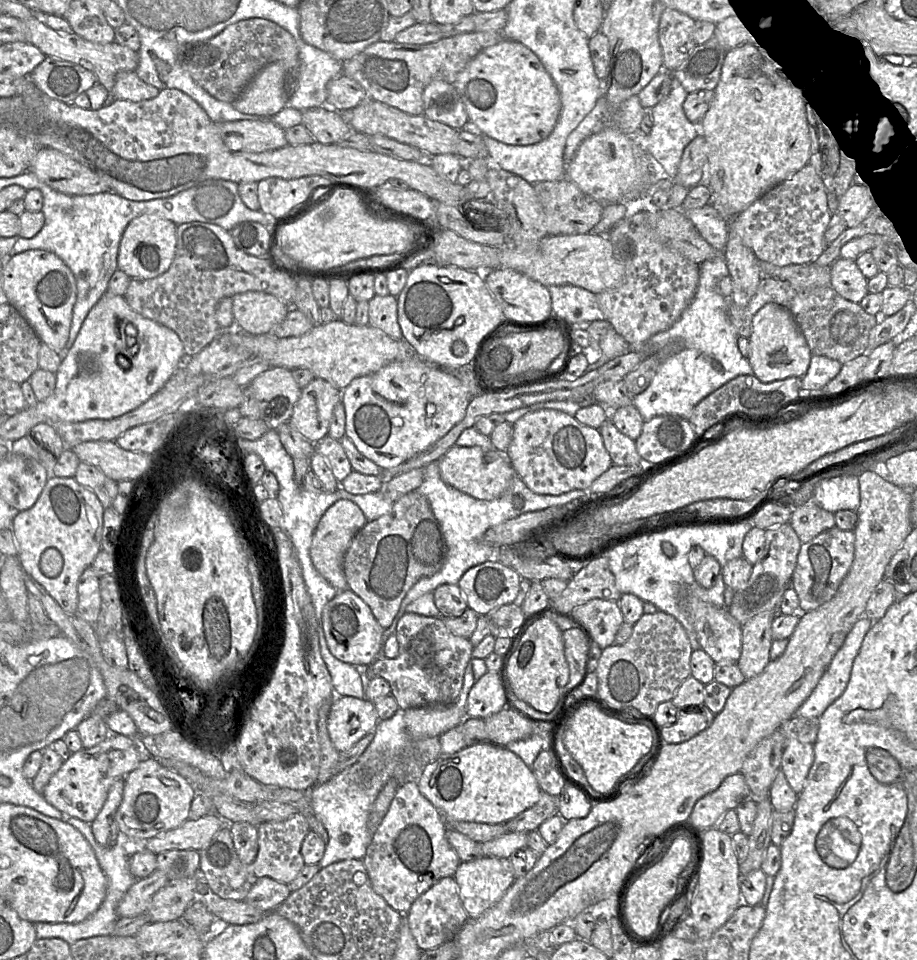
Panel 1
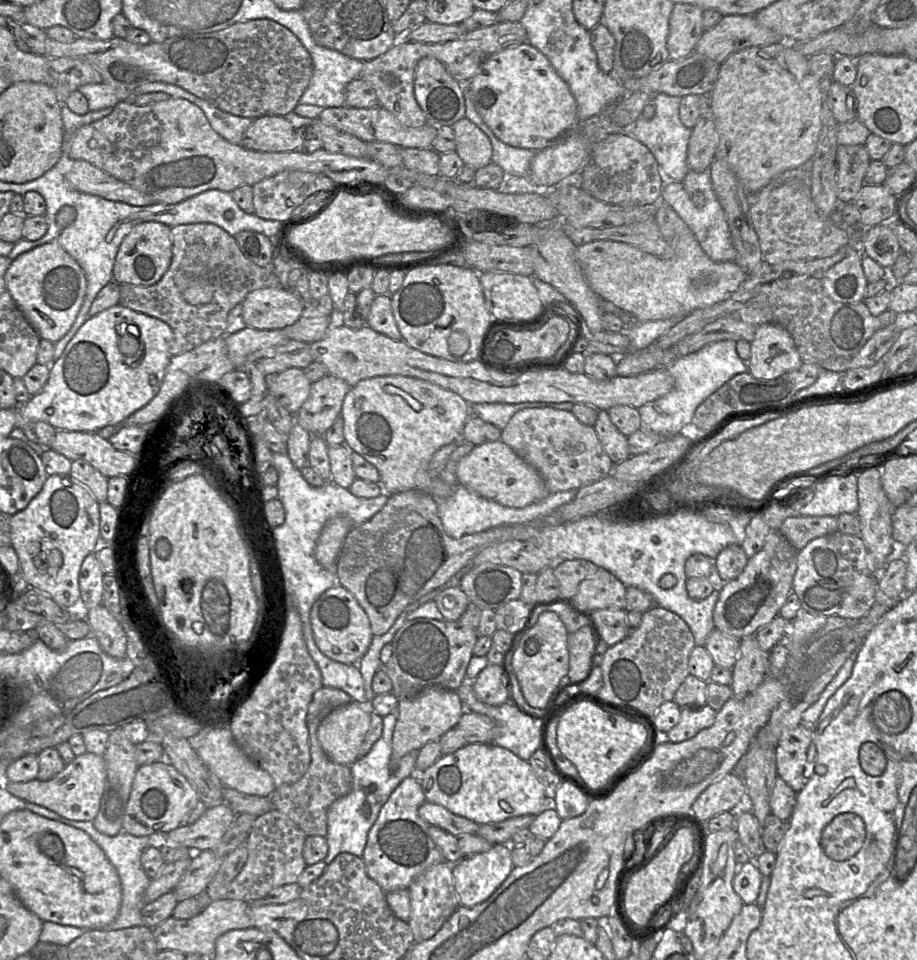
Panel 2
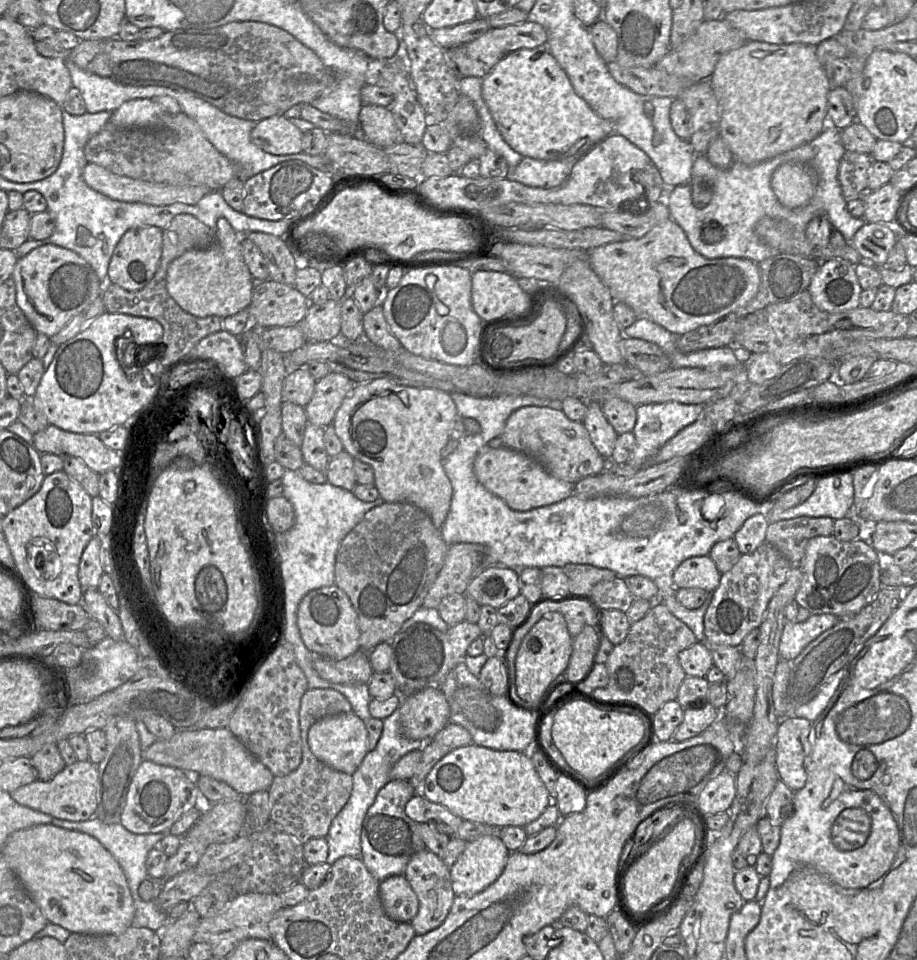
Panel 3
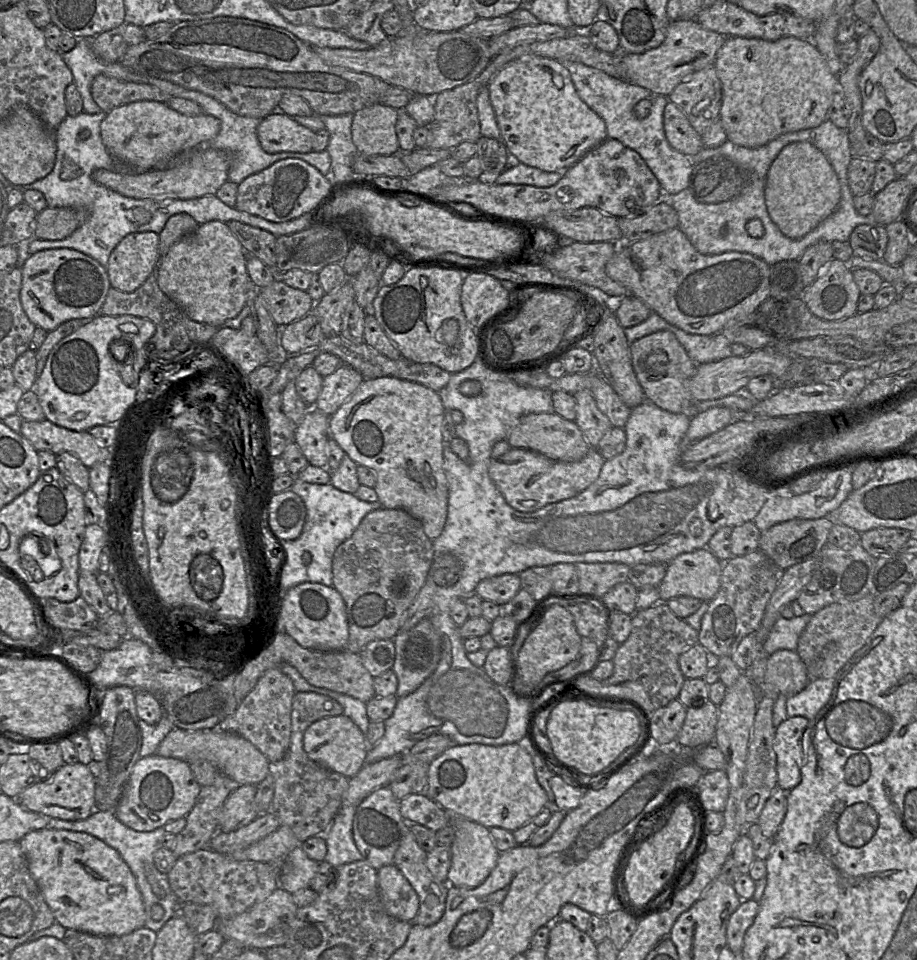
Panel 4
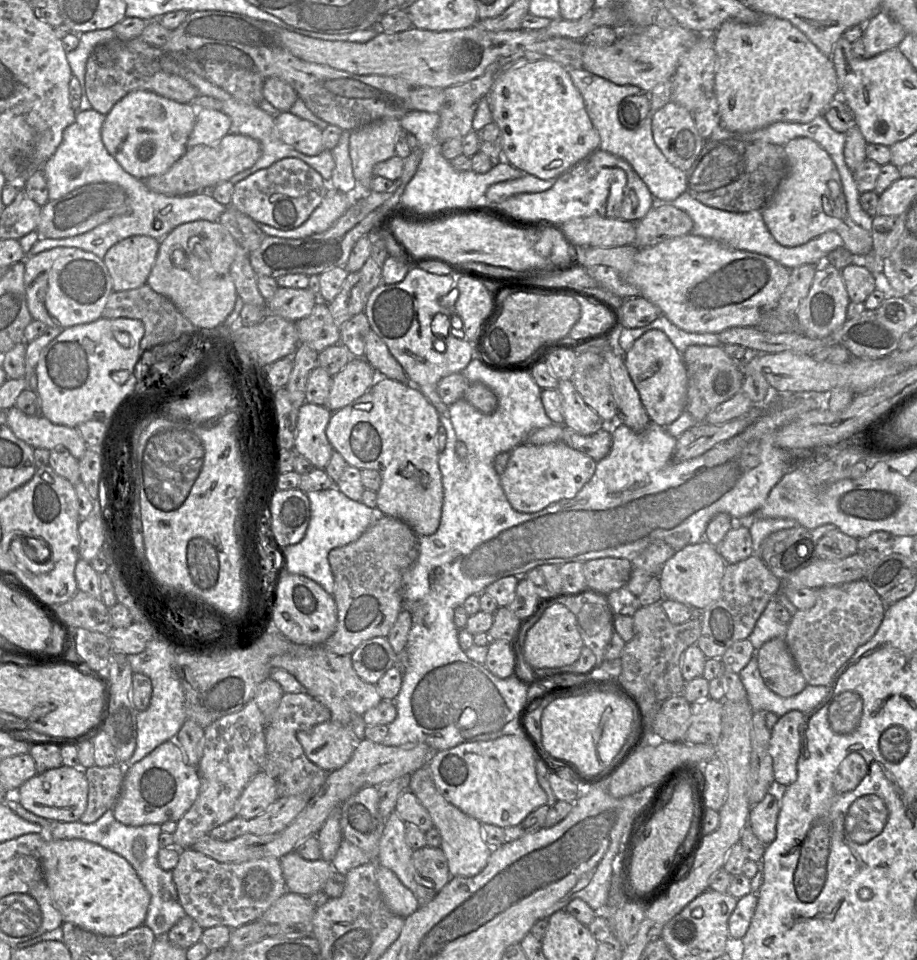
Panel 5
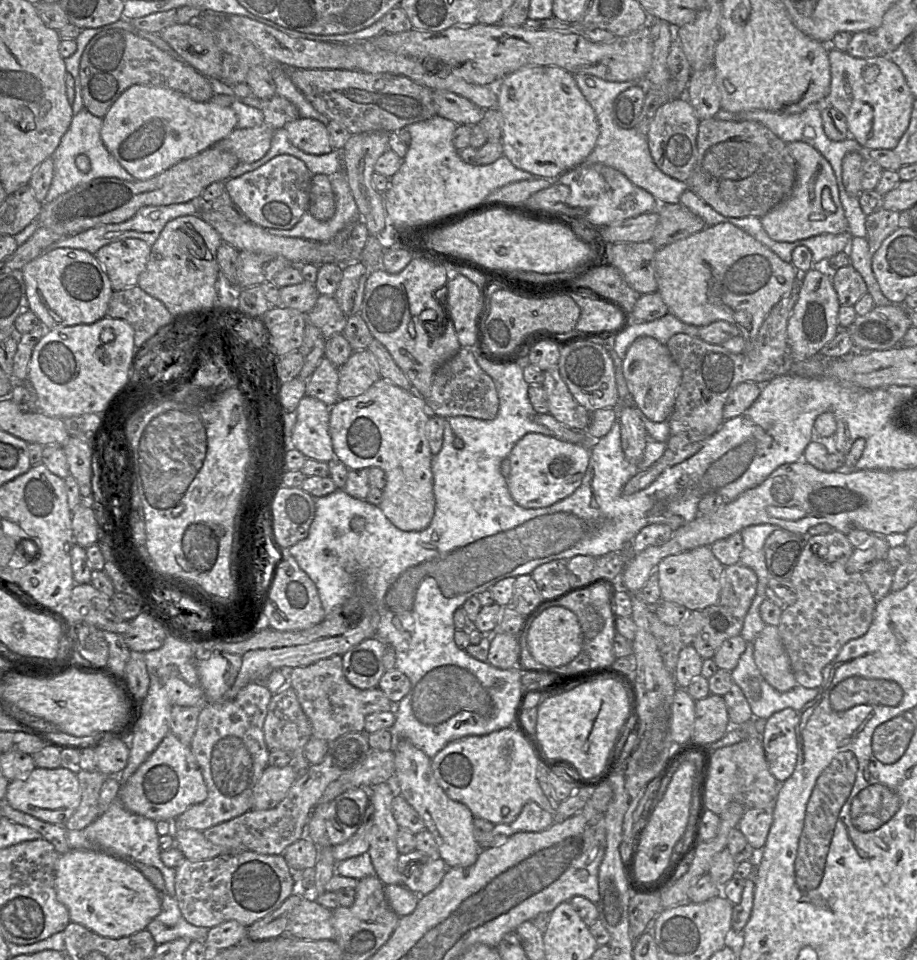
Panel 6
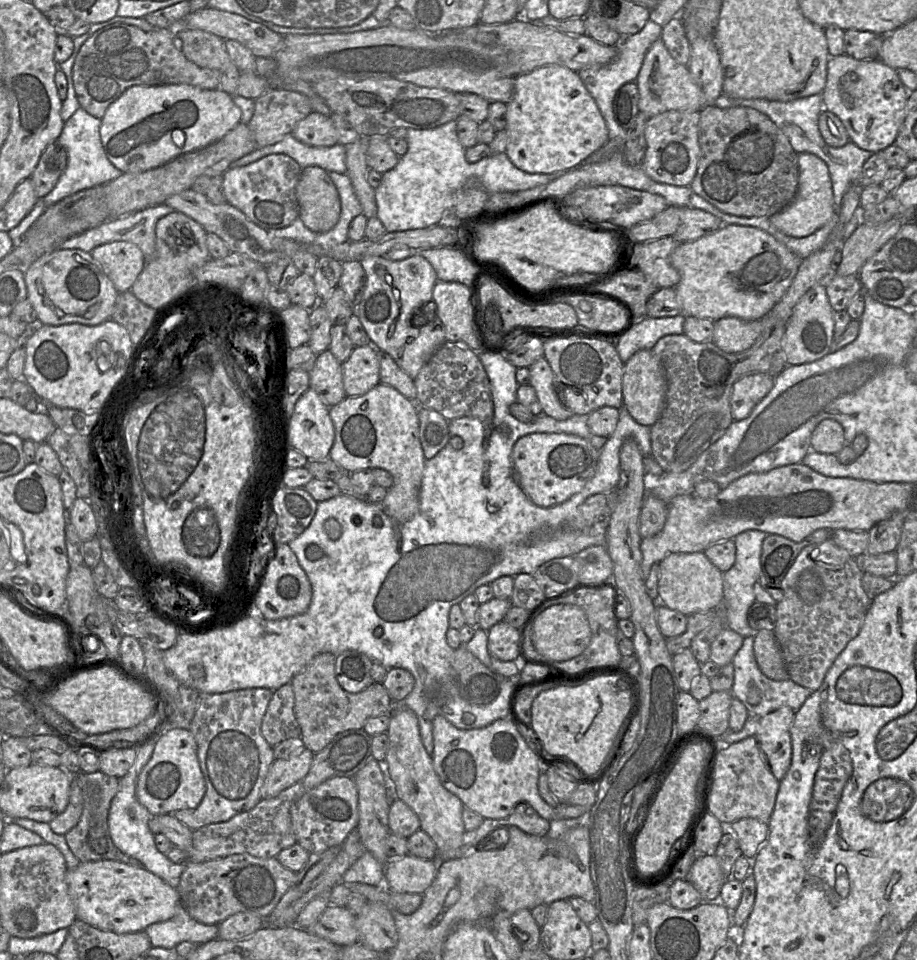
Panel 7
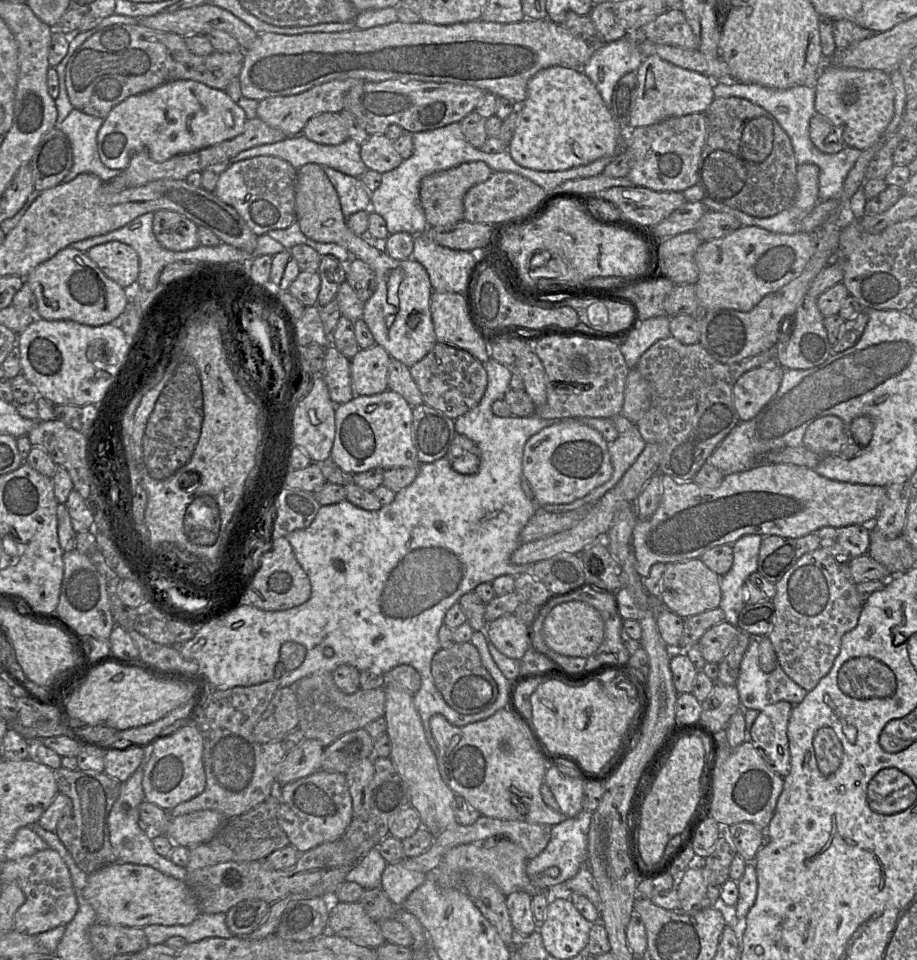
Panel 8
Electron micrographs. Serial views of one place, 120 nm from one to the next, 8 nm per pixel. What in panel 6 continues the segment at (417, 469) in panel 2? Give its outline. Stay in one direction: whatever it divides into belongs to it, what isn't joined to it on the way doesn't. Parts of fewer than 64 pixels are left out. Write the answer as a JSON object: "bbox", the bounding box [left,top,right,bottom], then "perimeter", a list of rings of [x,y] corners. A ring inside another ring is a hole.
{"bbox":[329,378,434,531],"perimeter":[[[381,378],[363,394],[339,399],[330,407],[329,433],[335,459],[348,469],[378,467],[385,472],[387,483],[378,507],[402,531],[422,531],[434,516],[433,455],[427,438],[430,415],[420,395]]]}

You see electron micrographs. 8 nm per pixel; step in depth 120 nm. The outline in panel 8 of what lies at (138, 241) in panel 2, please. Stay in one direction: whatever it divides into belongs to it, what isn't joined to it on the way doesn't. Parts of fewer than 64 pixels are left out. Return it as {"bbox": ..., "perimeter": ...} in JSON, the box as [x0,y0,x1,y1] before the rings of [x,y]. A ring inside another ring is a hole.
{"bbox":[88,241,139,289],"perimeter":[[[109,241],[91,247],[88,257],[109,279],[124,289],[133,289],[139,273],[139,257],[128,244]]]}

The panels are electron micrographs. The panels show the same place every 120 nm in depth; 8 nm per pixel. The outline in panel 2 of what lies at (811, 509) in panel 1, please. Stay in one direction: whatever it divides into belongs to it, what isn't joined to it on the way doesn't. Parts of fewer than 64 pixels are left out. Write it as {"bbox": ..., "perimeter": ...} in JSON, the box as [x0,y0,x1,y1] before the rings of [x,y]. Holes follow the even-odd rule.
{"bbox":[781,516,838,550],"perimeter":[[[796,516],[784,520],[781,534],[797,550],[802,550],[811,540],[838,531],[837,517]]]}

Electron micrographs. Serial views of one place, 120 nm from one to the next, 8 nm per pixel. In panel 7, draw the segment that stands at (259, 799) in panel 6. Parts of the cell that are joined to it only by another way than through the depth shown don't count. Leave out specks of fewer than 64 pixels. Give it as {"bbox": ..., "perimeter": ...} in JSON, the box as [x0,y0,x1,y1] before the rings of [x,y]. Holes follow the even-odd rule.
{"bbox":[261,748,315,799],"perimeter":[[[307,748],[287,759],[275,759],[261,787],[262,799],[278,796],[301,781],[309,772],[315,753]]]}

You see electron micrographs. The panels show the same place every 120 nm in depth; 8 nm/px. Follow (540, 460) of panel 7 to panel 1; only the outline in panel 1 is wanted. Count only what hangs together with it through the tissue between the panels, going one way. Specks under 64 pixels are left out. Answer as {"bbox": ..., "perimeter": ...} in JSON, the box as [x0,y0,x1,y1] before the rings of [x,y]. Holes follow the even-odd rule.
{"bbox":[438,445,516,501],"perimeter":[[[454,445],[438,460],[438,464],[440,476],[446,484],[476,499],[486,501],[500,497],[516,475],[506,453],[496,449],[484,450],[481,447]]]}

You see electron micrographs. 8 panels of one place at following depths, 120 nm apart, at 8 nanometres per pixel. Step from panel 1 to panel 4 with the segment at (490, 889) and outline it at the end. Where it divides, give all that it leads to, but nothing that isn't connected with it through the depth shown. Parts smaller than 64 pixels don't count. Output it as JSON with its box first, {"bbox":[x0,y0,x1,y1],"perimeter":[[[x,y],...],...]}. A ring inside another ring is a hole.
{"bbox":[448,814,500,888],"perimeter":[[[449,814],[449,824],[454,828],[455,837],[450,846],[451,866],[448,871],[449,886],[475,888],[481,885],[495,868],[500,852],[494,845],[489,828],[462,815]]]}

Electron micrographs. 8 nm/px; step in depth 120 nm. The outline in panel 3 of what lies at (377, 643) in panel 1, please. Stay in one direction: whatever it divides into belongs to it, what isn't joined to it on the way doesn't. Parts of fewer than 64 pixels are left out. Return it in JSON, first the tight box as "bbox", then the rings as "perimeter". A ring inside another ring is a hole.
{"bbox":[297,585,360,660],"perimeter":[[[336,585],[314,589],[302,598],[297,625],[304,644],[315,656],[342,660],[360,649],[357,613],[347,594]]]}

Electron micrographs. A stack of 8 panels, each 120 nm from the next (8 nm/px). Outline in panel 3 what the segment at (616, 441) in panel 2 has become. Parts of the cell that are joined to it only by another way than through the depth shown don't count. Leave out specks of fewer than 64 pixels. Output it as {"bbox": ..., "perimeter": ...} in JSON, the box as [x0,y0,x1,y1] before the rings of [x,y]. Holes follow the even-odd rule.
{"bbox":[582,402,618,459],"perimeter":[[[587,402],[587,410],[582,424],[599,454],[605,459],[610,459],[618,434],[604,416],[600,402]]]}

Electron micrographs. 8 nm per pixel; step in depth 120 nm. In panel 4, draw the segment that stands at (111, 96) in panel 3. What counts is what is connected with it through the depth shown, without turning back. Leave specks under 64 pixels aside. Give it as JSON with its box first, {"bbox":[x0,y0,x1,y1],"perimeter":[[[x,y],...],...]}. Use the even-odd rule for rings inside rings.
{"bbox":[62,38,158,114],"perimeter":[[[79,38],[73,49],[62,53],[62,58],[71,70],[73,82],[81,95],[84,112],[96,114],[102,111],[91,95],[92,81],[99,74],[130,82],[148,82],[148,79],[158,79],[134,73],[117,62],[108,63],[101,60],[93,51],[92,39]]]}

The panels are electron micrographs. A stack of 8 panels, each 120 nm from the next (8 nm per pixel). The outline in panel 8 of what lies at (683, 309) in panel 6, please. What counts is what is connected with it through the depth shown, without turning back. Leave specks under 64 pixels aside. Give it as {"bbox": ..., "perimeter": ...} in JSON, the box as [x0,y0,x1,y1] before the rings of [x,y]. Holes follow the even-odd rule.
{"bbox":[694,226,818,312],"perimeter":[[[741,226],[722,238],[703,241],[694,255],[700,311],[733,309],[748,312],[753,309],[764,296],[801,274],[815,251],[818,232],[780,234],[758,226]]]}

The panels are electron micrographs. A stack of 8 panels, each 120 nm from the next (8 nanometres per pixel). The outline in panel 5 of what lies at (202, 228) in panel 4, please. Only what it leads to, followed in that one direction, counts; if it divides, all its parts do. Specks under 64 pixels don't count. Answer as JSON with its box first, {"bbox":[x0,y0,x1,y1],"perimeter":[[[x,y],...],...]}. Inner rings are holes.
{"bbox":[146,220,239,329],"perimeter":[[[218,220],[180,224],[160,241],[146,284],[169,299],[194,327],[213,329],[223,324],[236,302],[230,267],[239,249],[237,241]]]}

